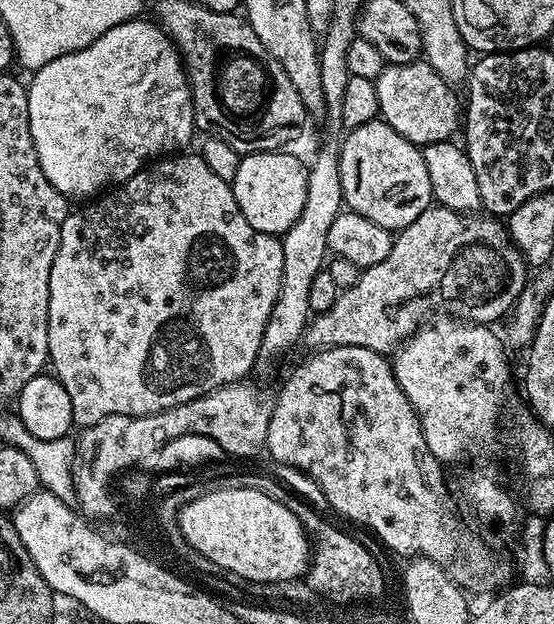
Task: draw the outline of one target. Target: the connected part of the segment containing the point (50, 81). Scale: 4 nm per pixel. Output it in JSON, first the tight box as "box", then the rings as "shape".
{"box":[27,19,196,198],"shape":[[[144,19],[128,20],[125,24],[114,26],[110,30],[106,30],[106,34],[102,34],[102,38],[94,41],[89,48],[54,58],[46,66],[35,69],[33,76],[36,77],[33,78],[32,84],[27,85],[30,134],[34,138],[34,150],[38,154],[42,174],[46,174],[50,186],[54,186],[54,190],[58,190],[64,196],[69,198],[88,196],[84,198],[92,198],[113,186],[125,184],[134,173],[139,172],[153,158],[179,153],[181,150],[187,149],[184,147],[192,140],[196,120],[192,117],[192,88],[188,84],[188,74],[184,62],[180,59],[180,52],[176,45],[172,43],[172,37],[165,34],[164,29],[159,24],[151,19],[148,19],[149,21]]]}

